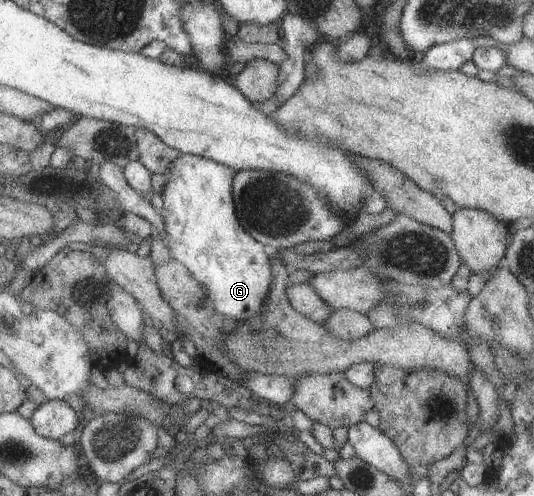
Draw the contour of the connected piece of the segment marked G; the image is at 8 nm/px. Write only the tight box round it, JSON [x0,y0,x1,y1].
[159,153,272,323]

